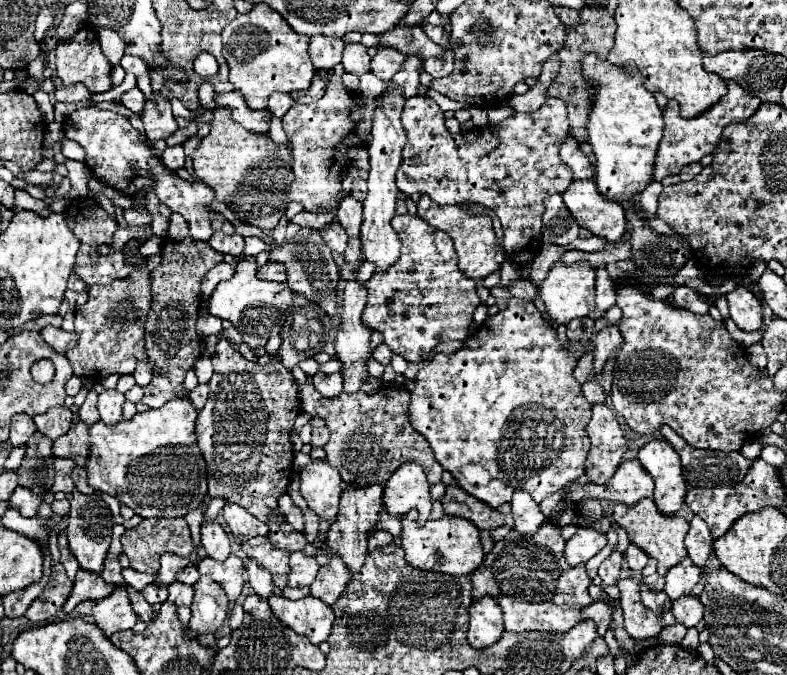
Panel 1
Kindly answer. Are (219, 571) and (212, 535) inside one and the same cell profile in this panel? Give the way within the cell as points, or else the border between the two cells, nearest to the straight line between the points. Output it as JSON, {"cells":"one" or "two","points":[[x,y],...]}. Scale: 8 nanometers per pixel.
{"cells":"two","points":[[207,557],[213,560],[217,560],[217,562],[224,562],[232,554]]}

